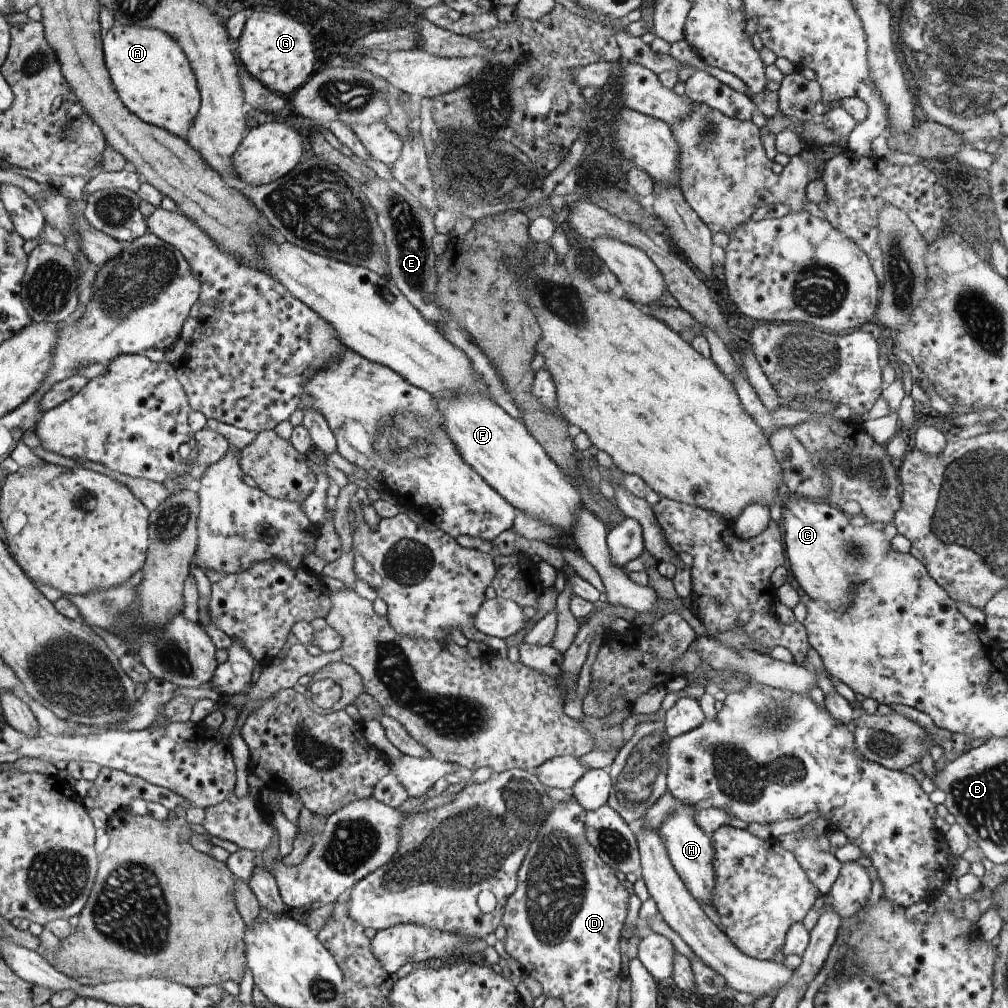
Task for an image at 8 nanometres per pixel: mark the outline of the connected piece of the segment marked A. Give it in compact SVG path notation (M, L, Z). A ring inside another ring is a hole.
M116 23L104 36L104 60L120 101L140 120L164 128L174 136L180 136L183 131L189 131L192 128L196 116L199 115L202 98L191 62L188 61L187 54L174 37L149 27L124 26Z

